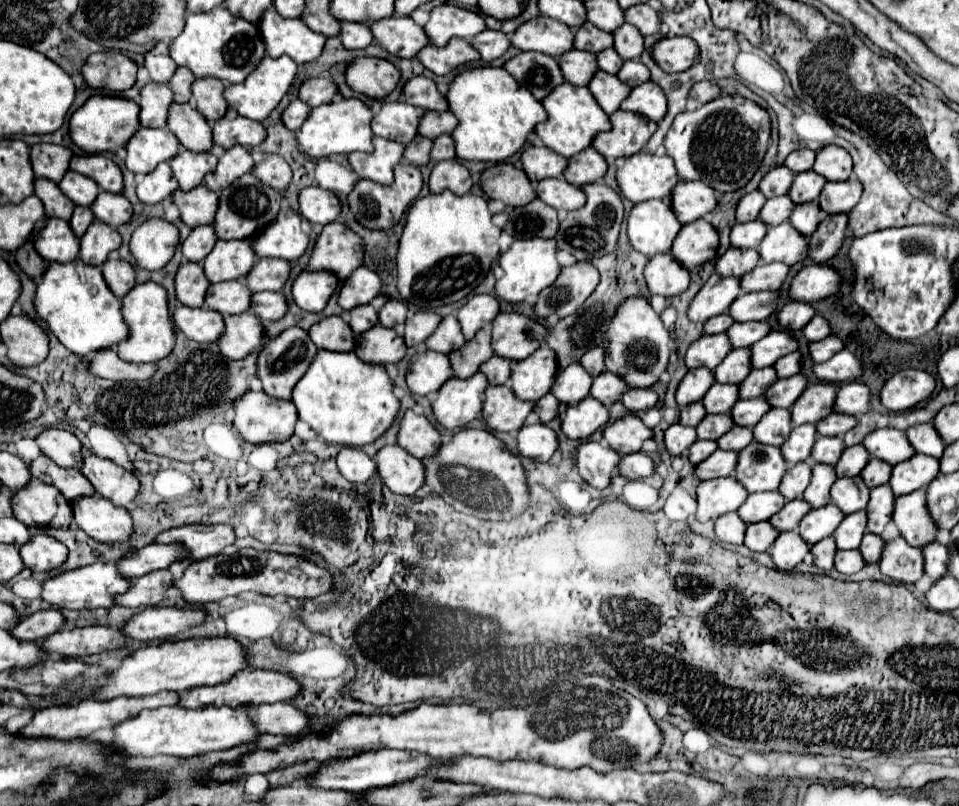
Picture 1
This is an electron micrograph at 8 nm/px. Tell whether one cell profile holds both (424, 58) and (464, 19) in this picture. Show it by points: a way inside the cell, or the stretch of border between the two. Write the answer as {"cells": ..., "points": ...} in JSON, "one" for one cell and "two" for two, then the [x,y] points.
{"cells":"two","points":[[431,45],[445,47],[449,43],[449,40],[451,40],[451,38],[454,37],[464,38],[465,40],[469,41]]}

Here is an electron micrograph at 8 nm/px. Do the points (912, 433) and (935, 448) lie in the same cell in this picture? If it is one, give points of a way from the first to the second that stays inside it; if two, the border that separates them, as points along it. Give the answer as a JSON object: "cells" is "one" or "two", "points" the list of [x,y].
{"cells":"one","points":[[927,446]]}

